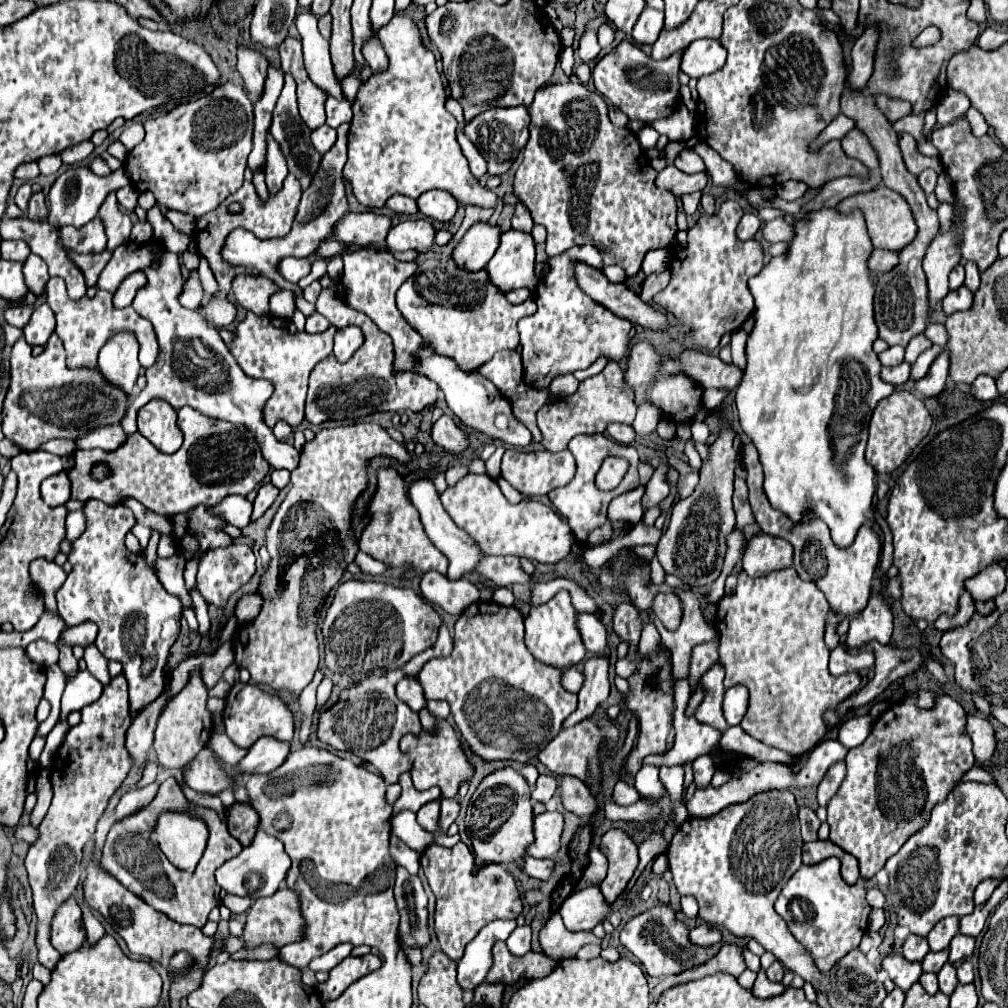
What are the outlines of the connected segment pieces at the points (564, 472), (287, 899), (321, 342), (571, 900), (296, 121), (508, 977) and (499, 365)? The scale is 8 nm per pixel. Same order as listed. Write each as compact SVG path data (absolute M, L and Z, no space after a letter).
M505 450L503 462L501 462L501 476L519 490L525 498L533 496L547 496L551 490L565 486L575 476L575 458L569 450L561 452L549 452L549 450L537 450L537 452L519 452L519 450Z
M287 886L279 888L273 896L257 898L255 904L247 912L245 928L243 928L243 934L239 936L243 940L243 950L255 950L261 944L273 944L275 948L281 948L285 944L289 944L291 940L299 940L303 934L303 926L301 926L303 922L301 920L303 918L299 914L299 902Z
M251 310L239 322L237 338L229 346L231 354L235 356L235 360L239 362L239 366L247 376L265 378L275 386L275 392L267 400L263 410L263 418L267 426L273 428L277 420L285 420L293 428L301 424L305 394L307 394L307 378L311 374L311 368L331 354L335 332L337 328L329 326L323 332L307 334L305 330L298 331L295 325L285 318L275 318L271 314L257 316Z
M589 886L565 898L559 912L565 914L565 928L591 930L609 912L609 904L597 886Z
M285 76L285 86L281 90L281 96L277 100L275 112L273 112L273 124L271 124L271 136L277 140L287 166L289 166L289 174L297 176L301 190L307 190L317 174L317 164L321 164L321 154L313 148L311 140L309 140L311 130L305 126L305 122L301 120L299 112L297 112L297 96L295 96L295 80L291 76Z
M498 947L498 951L492 951L493 965L489 970L485 984L517 984L521 978L545 978L549 972L553 972L555 962L549 956L543 956L543 952L530 951L523 957L513 956L506 947Z
M501 350L487 364L475 370L475 374L491 380L497 390L511 402L513 414L533 434L533 442L541 440L541 432L535 424L535 412L547 402L547 390L533 390L523 380L521 354L515 350Z

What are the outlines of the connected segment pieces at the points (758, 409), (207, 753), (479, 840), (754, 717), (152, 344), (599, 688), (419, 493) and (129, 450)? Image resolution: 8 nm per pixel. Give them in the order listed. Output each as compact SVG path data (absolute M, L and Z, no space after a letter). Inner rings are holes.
M758 188L742 194L754 209L777 207L797 218L807 216L809 224L795 224L795 238L791 240L789 252L771 258L767 266L749 280L749 290L755 298L755 326L747 340L747 368L737 388L735 404L741 428L759 452L765 472L763 488L771 506L793 522L807 518L807 512L813 514L813 518L829 526L831 540L839 548L847 548L853 544L861 524L865 524L875 494L875 470L863 456L867 426L873 408L893 392L893 386L881 380L881 364L871 348L877 338L873 320L875 288L867 270L867 258L873 246L867 236L863 214L857 210L849 216L841 216L835 208L801 212L803 200L811 194L813 190L807 190L801 200L784 202L775 198L773 203L764 200Z
M203 748L189 764L185 772L185 784L197 792L221 792L229 788L233 778L219 768L209 748Z
M499 768L485 776L473 794L471 824L467 836L475 850L475 864L517 862L525 856L525 846L533 842L533 810L529 802L529 784L513 768Z
M783 568L761 578L751 578L741 570L735 594L723 596L717 604L715 626L719 630L719 662L725 668L725 688L735 684L745 684L749 688L749 708L739 726L759 742L793 756L809 752L825 738L827 724L823 714L829 708L837 708L841 700L847 700L861 680L857 672L843 676L829 674L829 650L823 642L827 612L829 604L823 592L813 582L801 580L795 568Z
M51 278L47 282L47 304L51 306L51 310L57 316L57 328L55 334L61 338L65 354L67 354L67 366L69 368L89 368L93 370L97 366L97 354L103 348L103 344L113 338L119 332L133 332L137 342L139 342L139 360L143 368L149 368L155 364L157 354L159 354L159 346L157 346L157 338L153 332L153 326L149 324L149 320L141 318L133 306L117 310L111 304L113 294L99 290L93 298L83 296L81 300L71 300L67 296L65 290L65 282L59 278Z
M593 656L583 662L583 674L585 674L585 684L579 690L579 704L577 710L565 720L565 726L573 726L587 716L593 714L593 710L607 700L609 696L609 680L607 680L607 668L609 660L607 656Z
M419 478L415 482L409 484L409 496L411 496L411 502L413 506L419 510L421 514L421 522L423 522L423 528L427 532L427 536L433 540L433 544L449 558L449 570L447 570L447 578L449 580L459 580L463 574L467 574L469 570L475 568L477 560L481 558L481 550L475 546L475 542L461 530L455 526L453 520L449 520L449 514L445 512L445 508L441 506L441 500L439 500L439 492L435 490L433 482L429 478Z
M185 406L177 412L177 426L183 432L183 446L175 454L161 454L139 432L129 434L125 444L113 452L101 448L77 450L73 454L75 466L67 470L71 482L71 500L97 498L105 504L123 504L125 498L135 498L149 510L161 516L189 512L197 504L217 506L225 496L247 496L269 474L269 464L263 460L253 434L243 426L211 420L197 410ZM105 462L113 474L103 482L91 480L91 466Z

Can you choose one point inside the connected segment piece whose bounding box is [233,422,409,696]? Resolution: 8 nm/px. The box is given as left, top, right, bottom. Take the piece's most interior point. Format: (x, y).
(308, 553)

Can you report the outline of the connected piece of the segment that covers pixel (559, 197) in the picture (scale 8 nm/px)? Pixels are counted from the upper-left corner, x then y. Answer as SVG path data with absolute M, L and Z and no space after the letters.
M575 82L541 86L529 106L529 116L529 142L523 152L523 162L515 172L513 194L529 208L533 222L547 228L545 244L551 258L571 246L589 242L601 252L605 264L617 264L627 276L635 276L645 252L673 244L677 234L675 196L655 186L657 172L649 166L635 134L629 128L611 124L607 104L597 92L589 92Z

